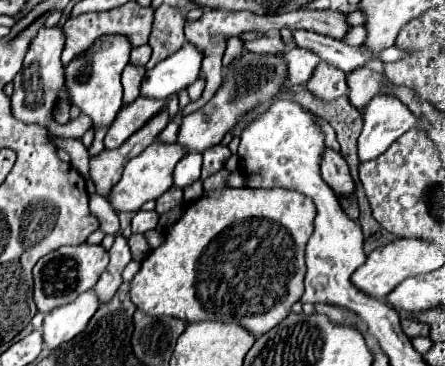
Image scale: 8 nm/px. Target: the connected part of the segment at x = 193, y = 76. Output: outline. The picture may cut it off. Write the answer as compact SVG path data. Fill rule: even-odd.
M186 43L146 73L142 81L142 95L166 99L172 93L180 93L198 79L202 59L202 53L192 43Z

